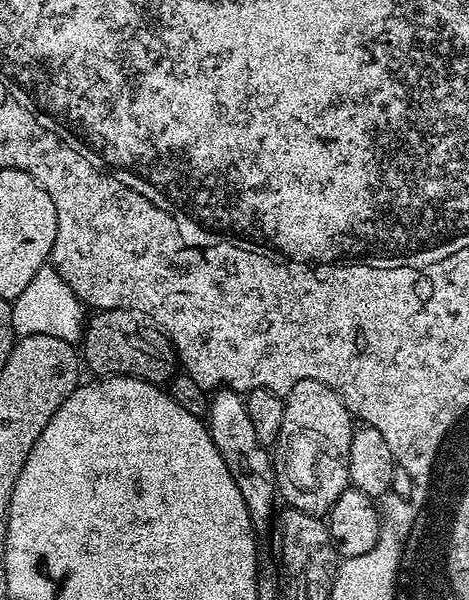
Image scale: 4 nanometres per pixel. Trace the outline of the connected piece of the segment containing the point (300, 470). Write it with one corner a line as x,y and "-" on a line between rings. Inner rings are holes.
305,379
300,381
290,394
285,396
282,404
284,421
280,425
277,443
272,447
274,460
274,481
279,496
286,498
286,507
295,507
309,515
325,516
336,505
340,493
350,487
348,477
348,445
352,441
355,424
352,422
346,400
341,399
335,391
328,389
320,381

